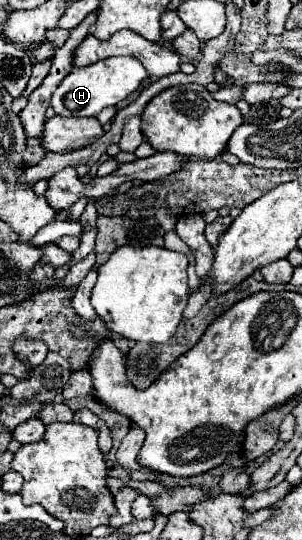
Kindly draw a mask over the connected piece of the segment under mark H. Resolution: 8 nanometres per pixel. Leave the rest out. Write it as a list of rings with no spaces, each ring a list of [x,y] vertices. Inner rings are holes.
[[[132,56],[104,58],[88,66],[76,66],[52,94],[50,106],[60,116],[96,116],[102,108],[116,106],[120,100],[132,94],[144,78],[148,77],[149,74],[142,68],[140,60]]]

